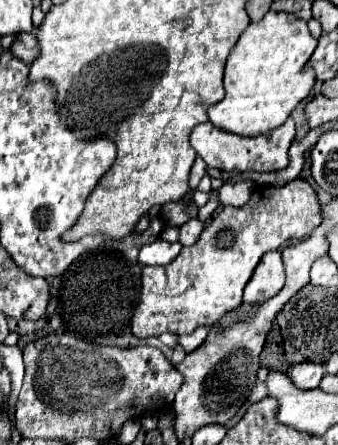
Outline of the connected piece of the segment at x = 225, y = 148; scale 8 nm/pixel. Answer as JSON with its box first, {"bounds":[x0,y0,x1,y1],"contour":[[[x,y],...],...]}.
{"bounds":[191,117,295,171],"contour":[[[291,117],[281,127],[257,137],[241,137],[235,133],[227,133],[207,121],[193,129],[191,147],[209,167],[215,167],[221,171],[279,171],[289,165],[287,153],[293,139],[295,139],[295,123]]]}

